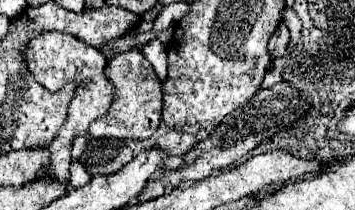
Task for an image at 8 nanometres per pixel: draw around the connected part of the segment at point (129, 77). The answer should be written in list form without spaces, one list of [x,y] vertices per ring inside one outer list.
[[[126,51],[116,55],[106,65],[106,77],[114,87],[114,99],[110,109],[90,123],[88,133],[92,137],[116,137],[116,139],[148,139],[156,133],[162,121],[162,85],[140,51]]]

